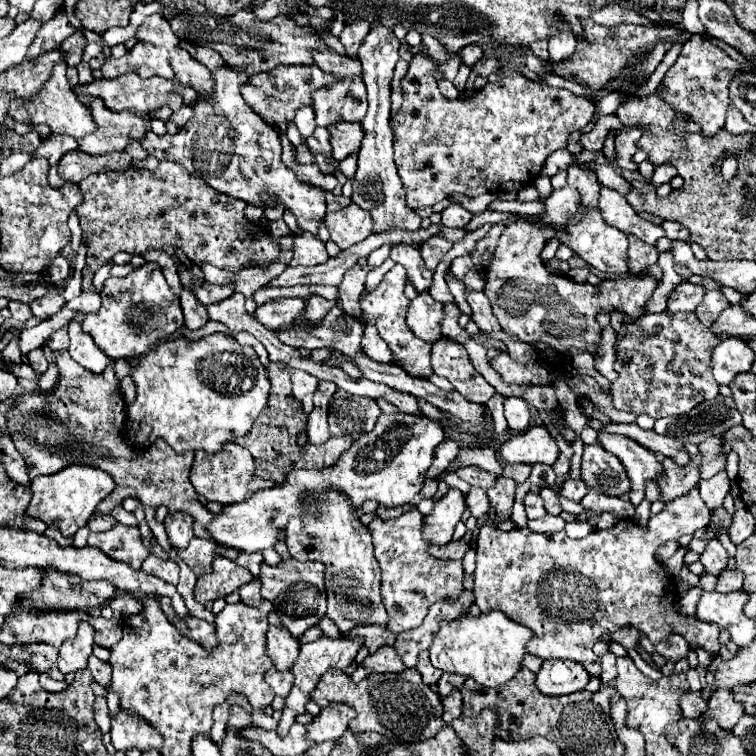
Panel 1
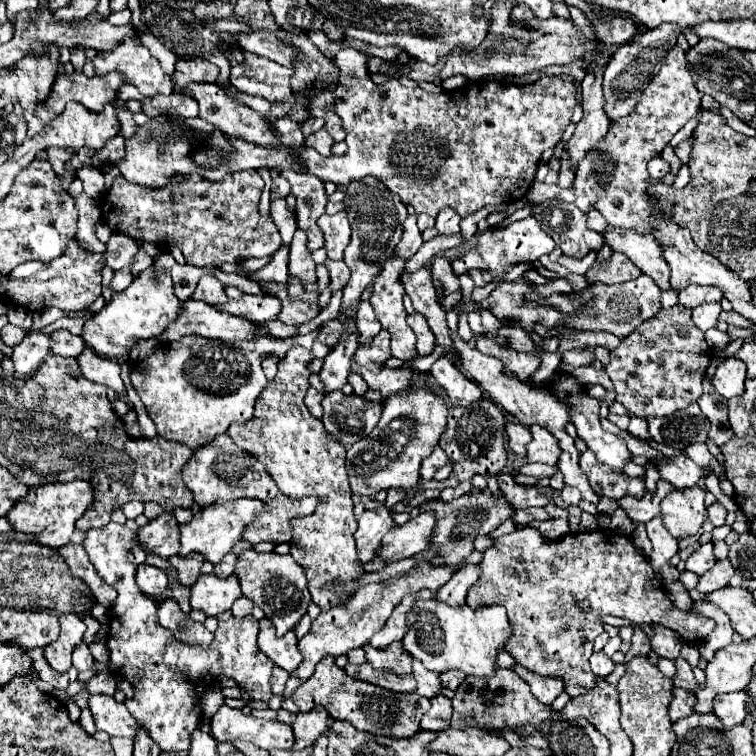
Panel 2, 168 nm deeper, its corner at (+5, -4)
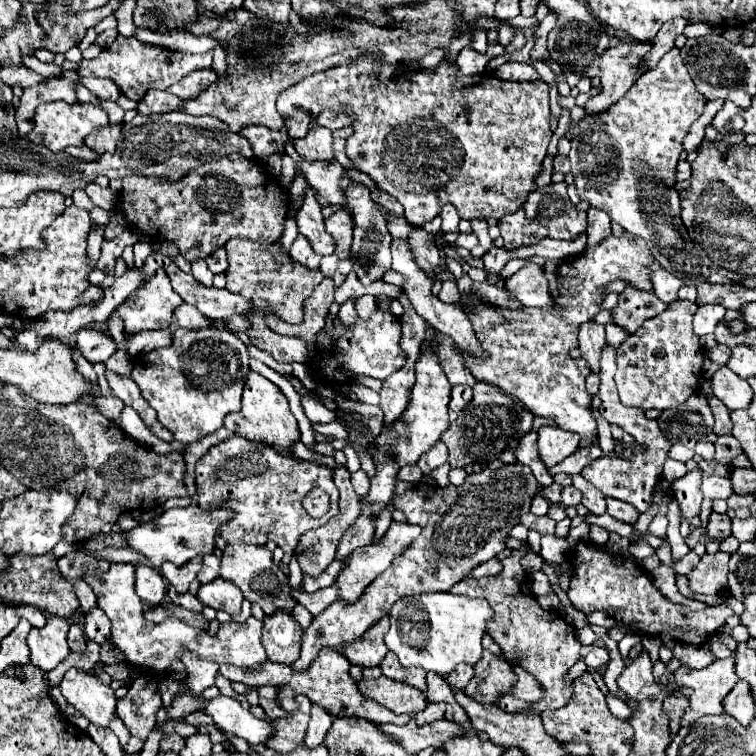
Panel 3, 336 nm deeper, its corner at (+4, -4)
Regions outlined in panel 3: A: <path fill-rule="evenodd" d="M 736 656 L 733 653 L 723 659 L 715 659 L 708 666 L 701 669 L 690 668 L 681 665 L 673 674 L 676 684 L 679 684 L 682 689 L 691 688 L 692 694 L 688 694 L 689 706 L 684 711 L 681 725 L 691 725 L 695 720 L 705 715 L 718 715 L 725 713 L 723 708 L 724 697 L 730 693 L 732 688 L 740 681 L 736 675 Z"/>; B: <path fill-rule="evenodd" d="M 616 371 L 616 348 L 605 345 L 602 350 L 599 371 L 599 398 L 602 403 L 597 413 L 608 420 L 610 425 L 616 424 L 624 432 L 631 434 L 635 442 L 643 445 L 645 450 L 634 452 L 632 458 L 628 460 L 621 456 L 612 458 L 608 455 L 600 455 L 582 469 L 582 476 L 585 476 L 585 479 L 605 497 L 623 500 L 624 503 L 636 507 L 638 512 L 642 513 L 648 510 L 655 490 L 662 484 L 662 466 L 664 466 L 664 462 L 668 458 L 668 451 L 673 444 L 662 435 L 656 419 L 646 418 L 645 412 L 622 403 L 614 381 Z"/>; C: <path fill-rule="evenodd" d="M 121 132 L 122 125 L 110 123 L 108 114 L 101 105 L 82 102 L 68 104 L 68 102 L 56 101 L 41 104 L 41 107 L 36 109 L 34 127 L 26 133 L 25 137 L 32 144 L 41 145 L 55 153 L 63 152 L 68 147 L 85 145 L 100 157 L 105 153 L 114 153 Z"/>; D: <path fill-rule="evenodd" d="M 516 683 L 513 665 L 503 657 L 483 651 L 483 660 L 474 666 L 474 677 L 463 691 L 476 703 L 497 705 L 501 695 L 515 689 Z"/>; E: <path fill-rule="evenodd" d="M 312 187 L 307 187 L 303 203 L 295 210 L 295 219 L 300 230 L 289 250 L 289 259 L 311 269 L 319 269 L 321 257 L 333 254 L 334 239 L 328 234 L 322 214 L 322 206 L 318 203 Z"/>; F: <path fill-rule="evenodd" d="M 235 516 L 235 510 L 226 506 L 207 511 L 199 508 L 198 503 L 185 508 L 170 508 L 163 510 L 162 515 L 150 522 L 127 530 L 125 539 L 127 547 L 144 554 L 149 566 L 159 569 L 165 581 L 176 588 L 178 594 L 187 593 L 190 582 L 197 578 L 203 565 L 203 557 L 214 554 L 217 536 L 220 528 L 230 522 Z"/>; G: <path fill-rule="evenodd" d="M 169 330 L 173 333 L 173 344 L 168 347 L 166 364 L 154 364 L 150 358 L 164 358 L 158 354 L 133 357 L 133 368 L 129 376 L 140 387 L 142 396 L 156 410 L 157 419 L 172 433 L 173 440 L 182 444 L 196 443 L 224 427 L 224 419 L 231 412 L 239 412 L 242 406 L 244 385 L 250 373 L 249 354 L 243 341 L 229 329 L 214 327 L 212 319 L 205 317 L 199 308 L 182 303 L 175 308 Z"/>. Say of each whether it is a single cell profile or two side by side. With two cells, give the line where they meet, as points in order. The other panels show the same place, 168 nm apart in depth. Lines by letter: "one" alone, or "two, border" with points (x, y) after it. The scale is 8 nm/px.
A: one
B: one
C: two, border (111, 123), (102, 129), (95, 130), (83, 142), (84, 144)
D: one
E: two, border (299, 234), (301, 233), (309, 241), (311, 248), (321, 256)
F: two, border (203, 556), (196, 555), (180, 565), (166, 560), (159, 569)
G: two, border (213, 327), (201, 329), (180, 327), (172, 332)

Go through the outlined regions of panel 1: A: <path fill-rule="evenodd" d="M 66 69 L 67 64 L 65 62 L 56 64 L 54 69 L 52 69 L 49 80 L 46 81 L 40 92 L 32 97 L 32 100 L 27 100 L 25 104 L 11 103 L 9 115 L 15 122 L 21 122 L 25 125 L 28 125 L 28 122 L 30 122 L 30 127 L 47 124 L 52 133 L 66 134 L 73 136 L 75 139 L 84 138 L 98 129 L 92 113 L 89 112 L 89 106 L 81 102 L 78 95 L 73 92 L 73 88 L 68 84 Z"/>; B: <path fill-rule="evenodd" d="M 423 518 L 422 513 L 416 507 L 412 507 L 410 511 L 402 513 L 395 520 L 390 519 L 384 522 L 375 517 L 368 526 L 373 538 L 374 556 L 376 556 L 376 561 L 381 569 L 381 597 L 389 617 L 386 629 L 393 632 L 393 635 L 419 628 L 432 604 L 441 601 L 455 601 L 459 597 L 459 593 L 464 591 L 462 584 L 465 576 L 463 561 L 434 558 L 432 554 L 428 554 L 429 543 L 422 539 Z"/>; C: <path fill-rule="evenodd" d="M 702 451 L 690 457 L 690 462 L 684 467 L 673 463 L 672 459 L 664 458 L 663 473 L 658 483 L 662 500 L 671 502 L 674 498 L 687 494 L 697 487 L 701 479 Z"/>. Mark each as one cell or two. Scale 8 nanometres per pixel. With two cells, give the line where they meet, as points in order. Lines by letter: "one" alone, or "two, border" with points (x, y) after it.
A: one
B: one
C: one

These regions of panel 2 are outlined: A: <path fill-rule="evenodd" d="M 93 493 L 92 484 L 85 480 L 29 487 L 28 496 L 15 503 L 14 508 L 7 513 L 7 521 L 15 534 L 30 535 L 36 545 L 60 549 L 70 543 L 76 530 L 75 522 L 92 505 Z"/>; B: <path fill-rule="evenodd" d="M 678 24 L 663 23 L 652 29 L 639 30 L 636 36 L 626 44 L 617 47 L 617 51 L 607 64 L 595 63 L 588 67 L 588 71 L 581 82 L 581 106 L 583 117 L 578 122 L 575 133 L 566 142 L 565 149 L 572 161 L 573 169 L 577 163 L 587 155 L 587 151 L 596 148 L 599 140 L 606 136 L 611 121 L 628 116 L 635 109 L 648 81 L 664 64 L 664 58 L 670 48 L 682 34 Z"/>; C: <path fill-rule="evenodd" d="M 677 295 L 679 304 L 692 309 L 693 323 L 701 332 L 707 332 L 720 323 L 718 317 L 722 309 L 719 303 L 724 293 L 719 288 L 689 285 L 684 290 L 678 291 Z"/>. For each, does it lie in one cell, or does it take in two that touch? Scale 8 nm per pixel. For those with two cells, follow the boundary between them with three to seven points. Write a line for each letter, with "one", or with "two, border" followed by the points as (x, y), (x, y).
A: one
B: two, border (607, 64), (603, 73), (602, 91), (606, 115), (612, 120)
C: two, border (719, 302), (703, 302), (691, 308)

